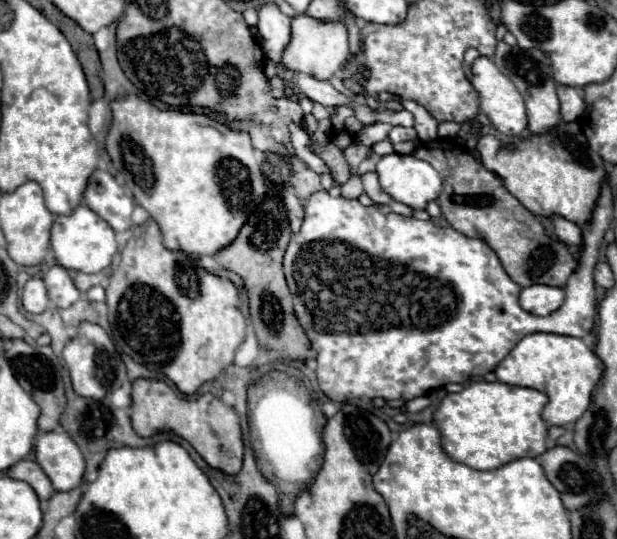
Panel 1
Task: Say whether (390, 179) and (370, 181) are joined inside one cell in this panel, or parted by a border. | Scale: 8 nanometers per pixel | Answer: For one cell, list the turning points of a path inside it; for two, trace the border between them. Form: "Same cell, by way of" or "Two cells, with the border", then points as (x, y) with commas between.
Two cells, with the border (374, 169), (378, 174), (381, 188), (393, 198), (393, 201)

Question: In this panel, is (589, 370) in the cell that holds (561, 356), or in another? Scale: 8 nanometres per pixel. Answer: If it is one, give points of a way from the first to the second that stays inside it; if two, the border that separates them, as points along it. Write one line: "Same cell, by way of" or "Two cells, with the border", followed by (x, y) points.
Same cell, by way of (575, 361)

